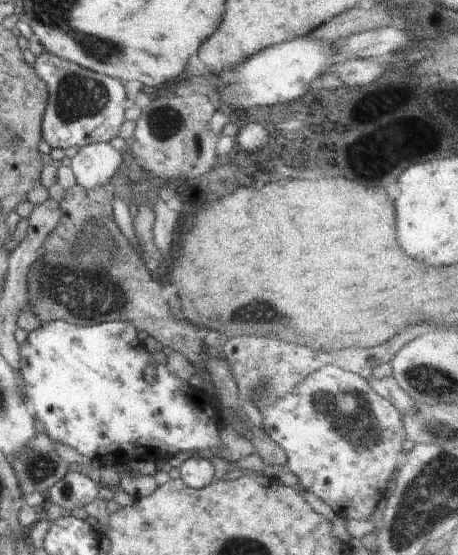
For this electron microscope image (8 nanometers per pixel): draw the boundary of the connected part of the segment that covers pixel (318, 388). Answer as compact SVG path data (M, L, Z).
M327 365L312 372L305 380L302 380L293 388L293 392L289 392L289 394L283 396L281 400L277 400L273 406L263 408L263 410L259 410L259 412L263 415L263 428L265 432L267 432L272 440L279 444L281 450L285 452L286 464L291 469L291 472L299 479L300 487L304 488L305 491L313 492L317 498L321 498L321 500L335 512L335 515L343 519L369 521L369 518L371 518L371 515L375 512L375 508L377 508L377 504L384 498L391 473L393 470L398 470L402 456L403 441L406 439L406 434L403 423L401 422L400 412L391 402L385 400L385 398L381 398L381 396L371 388L368 379L364 379L354 372L343 370L337 366Z

